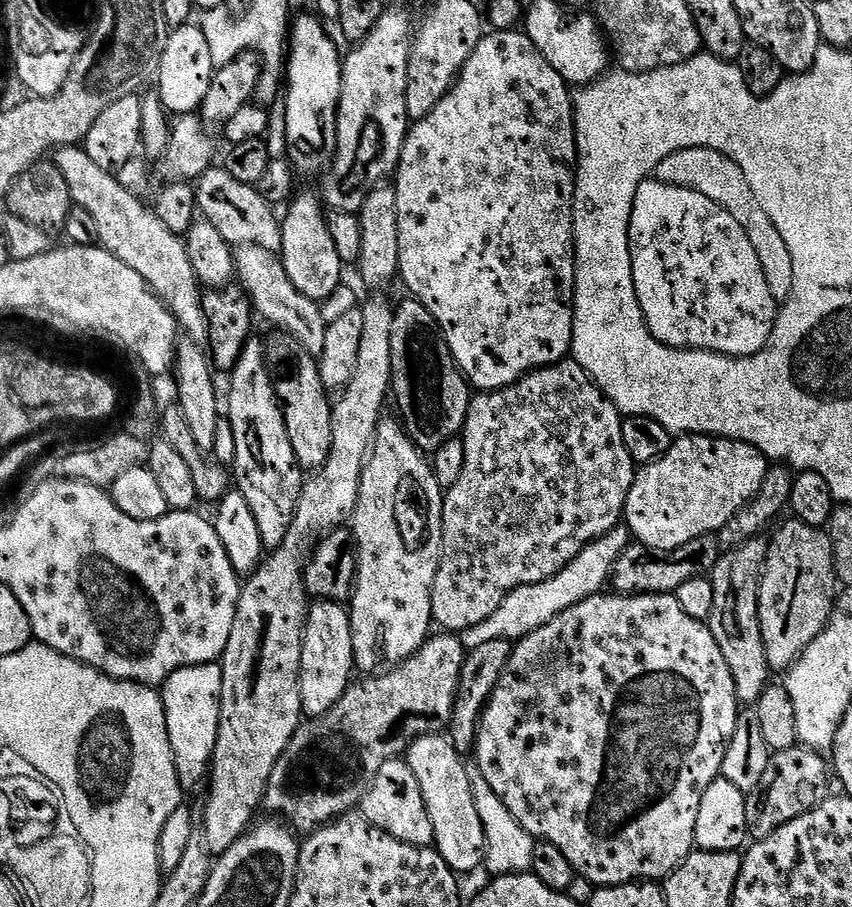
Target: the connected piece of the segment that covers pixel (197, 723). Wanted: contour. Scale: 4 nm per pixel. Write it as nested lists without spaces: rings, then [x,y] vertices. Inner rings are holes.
[[[219,663],[186,666],[174,670],[161,689],[166,714],[167,734],[174,754],[175,772],[183,791],[196,787],[209,773],[213,748],[217,744],[218,722],[221,716],[223,667]]]

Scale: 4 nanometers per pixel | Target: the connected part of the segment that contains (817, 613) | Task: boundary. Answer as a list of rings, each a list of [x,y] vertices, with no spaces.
[[[792,518],[789,521],[789,524],[784,524],[777,530],[776,537],[771,537],[768,558],[764,561],[764,571],[760,574],[759,622],[766,658],[772,670],[791,668],[793,662],[803,654],[804,648],[814,642],[816,635],[828,625],[834,612],[832,596],[828,593],[828,587],[834,584],[831,538],[827,531],[812,528],[798,519]]]

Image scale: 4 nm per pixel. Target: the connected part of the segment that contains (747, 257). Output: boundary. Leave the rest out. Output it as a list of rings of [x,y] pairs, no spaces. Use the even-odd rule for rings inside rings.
[[[655,178],[643,180],[634,194],[632,213],[630,214],[630,226],[628,227],[628,245],[630,246],[630,258],[632,259],[632,273],[634,274],[634,290],[638,294],[640,309],[644,320],[648,323],[648,332],[658,342],[662,342],[671,348],[686,348],[697,352],[719,352],[721,356],[752,356],[760,352],[768,342],[768,335],[772,333],[772,326],[776,322],[778,311],[777,301],[772,298],[764,271],[758,262],[758,256],[754,254],[754,246],[750,238],[738,226],[738,222],[722,206],[710,202],[706,194],[698,194],[689,188],[667,184]]]

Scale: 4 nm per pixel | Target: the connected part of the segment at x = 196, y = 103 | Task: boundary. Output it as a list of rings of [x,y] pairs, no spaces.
[[[189,22],[179,28],[171,29],[166,50],[162,50],[160,71],[154,77],[165,111],[176,116],[199,113],[203,109],[204,99],[208,97],[208,91],[214,86],[216,71],[214,58],[210,58],[210,46],[206,43],[206,34],[202,34],[199,26]]]

